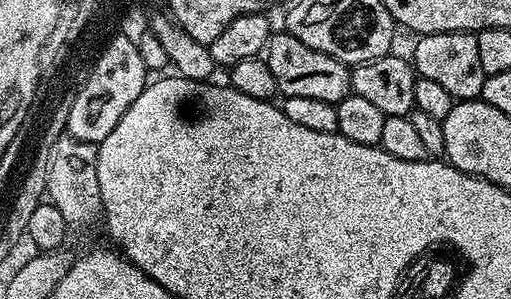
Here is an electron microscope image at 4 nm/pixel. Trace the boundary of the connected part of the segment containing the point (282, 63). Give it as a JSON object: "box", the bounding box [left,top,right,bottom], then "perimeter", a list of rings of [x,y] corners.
{"box":[265,31,353,105],"perimeter":[[[286,31],[276,32],[272,36],[265,51],[265,58],[278,82],[280,92],[285,97],[317,97],[317,101],[338,105],[344,97],[352,94],[353,71],[348,64],[310,49]]]}

